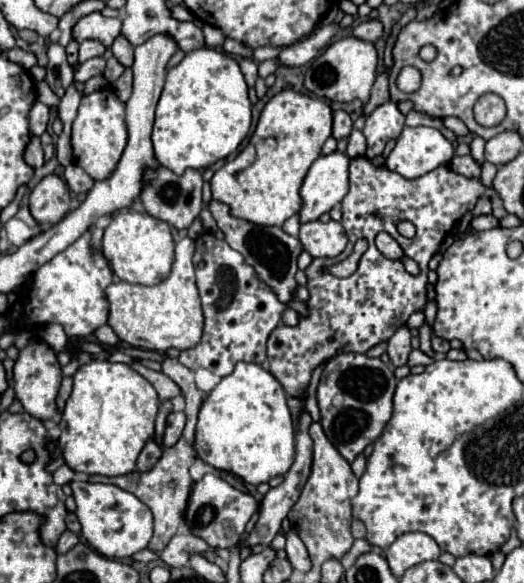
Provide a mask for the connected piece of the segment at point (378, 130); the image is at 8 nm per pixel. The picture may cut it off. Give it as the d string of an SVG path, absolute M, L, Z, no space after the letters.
M388 100L368 116L366 126L364 126L364 136L368 140L368 150L366 156L374 158L380 156L386 142L392 138L398 138L404 128L404 114L398 110L396 100Z

